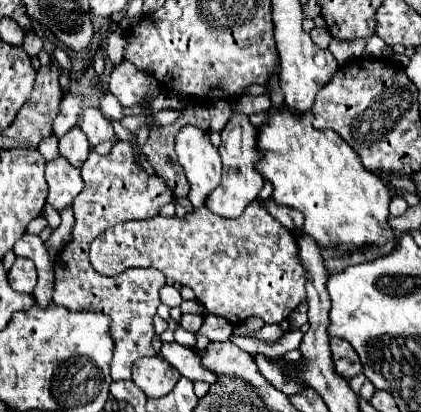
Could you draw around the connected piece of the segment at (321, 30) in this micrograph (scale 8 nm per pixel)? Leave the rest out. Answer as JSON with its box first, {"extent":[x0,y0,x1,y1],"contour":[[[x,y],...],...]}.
{"extent":[311,27,331,49],"contour":[[[315,27],[311,33],[311,39],[319,45],[319,47],[323,47],[323,49],[327,49],[329,47],[329,41],[331,41],[331,33],[327,31],[327,27]]]}

